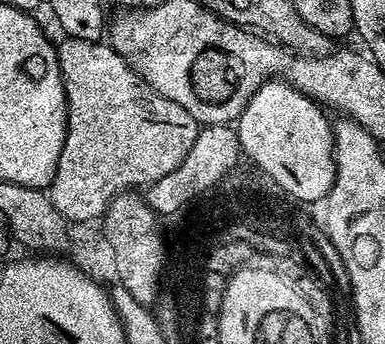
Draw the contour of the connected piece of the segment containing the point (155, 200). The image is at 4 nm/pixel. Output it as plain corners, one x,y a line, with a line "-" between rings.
208,123
198,128
196,141
192,141
192,149
188,149
188,157
172,173
160,177
145,188
144,198
147,206
158,217
174,215
185,203
193,201
197,195
219,186
225,177
239,166
240,148
238,132
229,123

